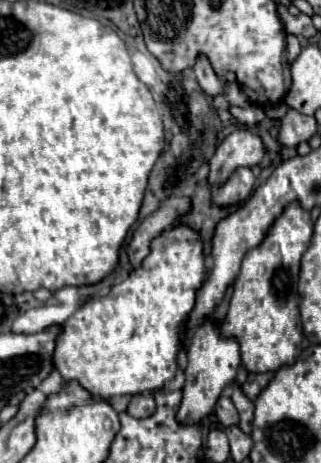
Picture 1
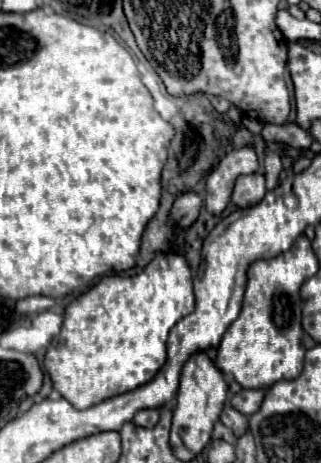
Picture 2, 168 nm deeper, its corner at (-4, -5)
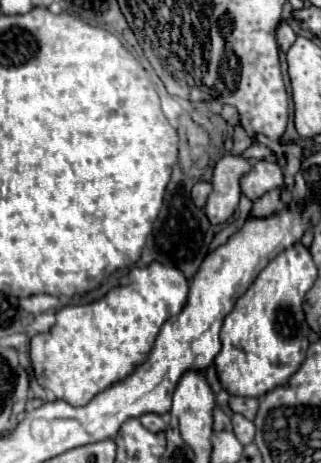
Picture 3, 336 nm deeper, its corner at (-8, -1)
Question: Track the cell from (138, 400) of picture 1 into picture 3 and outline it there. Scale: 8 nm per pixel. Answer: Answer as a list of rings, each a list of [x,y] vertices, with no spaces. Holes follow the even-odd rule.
[[[146,413],[144,417],[140,417],[140,421],[142,421],[142,425],[144,425],[146,429],[150,429],[150,431],[154,431],[154,433],[166,429],[166,423],[164,423],[162,417],[156,415],[156,413]]]

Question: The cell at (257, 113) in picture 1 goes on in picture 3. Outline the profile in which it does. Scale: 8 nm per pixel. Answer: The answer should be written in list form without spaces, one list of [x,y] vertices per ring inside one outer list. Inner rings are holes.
[[[278,187],[275,190],[267,193],[264,199],[258,199],[258,201],[254,201],[254,207],[252,207],[252,211],[250,211],[250,213],[258,215],[258,217],[266,217],[266,215],[274,213],[274,211],[278,209],[281,194],[282,187]]]

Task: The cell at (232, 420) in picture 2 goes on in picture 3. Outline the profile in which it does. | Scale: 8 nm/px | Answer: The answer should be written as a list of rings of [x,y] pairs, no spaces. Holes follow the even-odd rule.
[[[238,413],[232,415],[232,425],[234,425],[234,435],[240,439],[242,445],[248,445],[254,439],[254,423]]]

